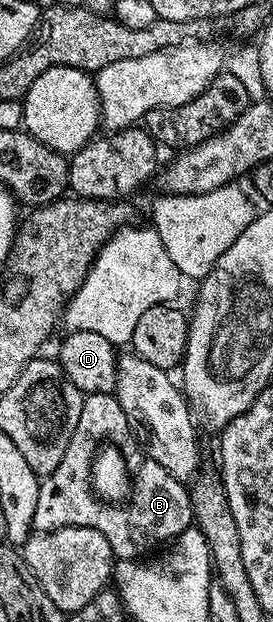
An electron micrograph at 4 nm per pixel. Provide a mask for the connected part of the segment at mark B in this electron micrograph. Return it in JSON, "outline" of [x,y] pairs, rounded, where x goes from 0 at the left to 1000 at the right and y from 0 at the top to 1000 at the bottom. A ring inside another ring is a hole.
{"outline":[[[366,630],[315,632],[297,653],[297,672],[282,672],[282,691],[267,691],[267,704],[253,704],[253,717],[238,717],[238,736],[223,736],[223,749],[143,773],[136,820],[121,825],[125,854],[337,849],[399,865],[421,899],[440,902],[535,895],[703,847],[707,818],[689,780],[634,768],[634,762],[619,762],[590,743],[560,743],[513,709],[509,714],[495,709],[491,699],[498,696],[480,675],[458,659],[443,659],[443,646],[425,637]],[[388,714],[436,720],[487,780],[473,802],[440,810],[366,802],[337,783],[333,751],[348,730]]]}

